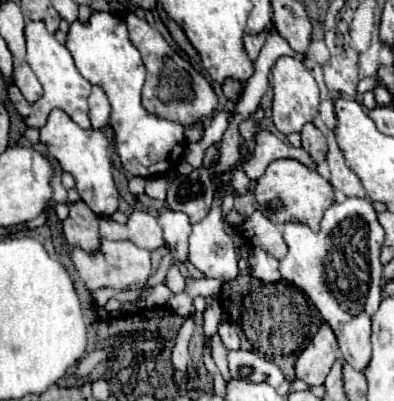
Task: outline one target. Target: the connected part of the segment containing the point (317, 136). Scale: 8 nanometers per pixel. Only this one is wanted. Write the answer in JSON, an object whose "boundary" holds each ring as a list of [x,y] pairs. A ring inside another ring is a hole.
{"boundary":[[[306,124],[300,134],[302,134],[302,148],[312,156],[312,160],[316,164],[320,164],[326,158],[326,152],[328,152],[324,134],[314,124]]]}

